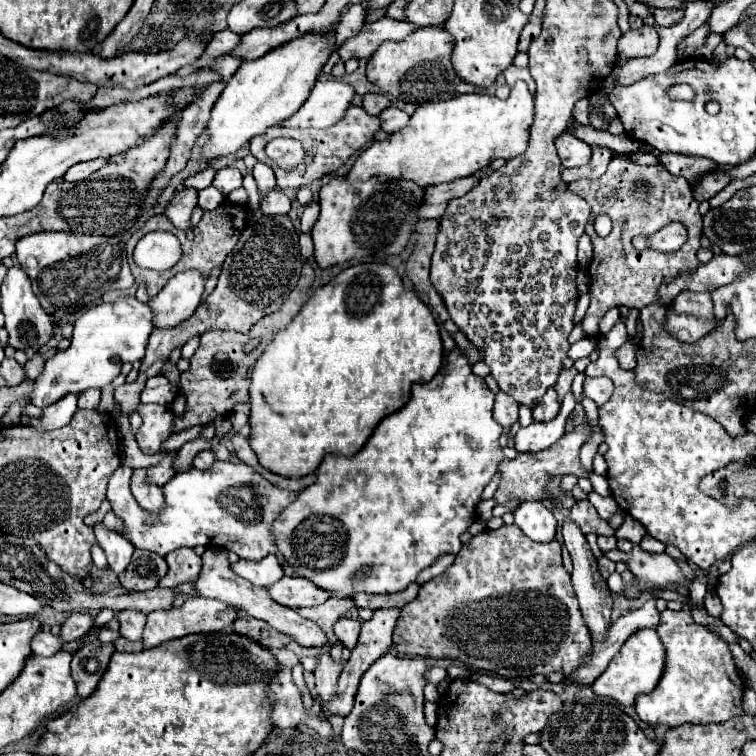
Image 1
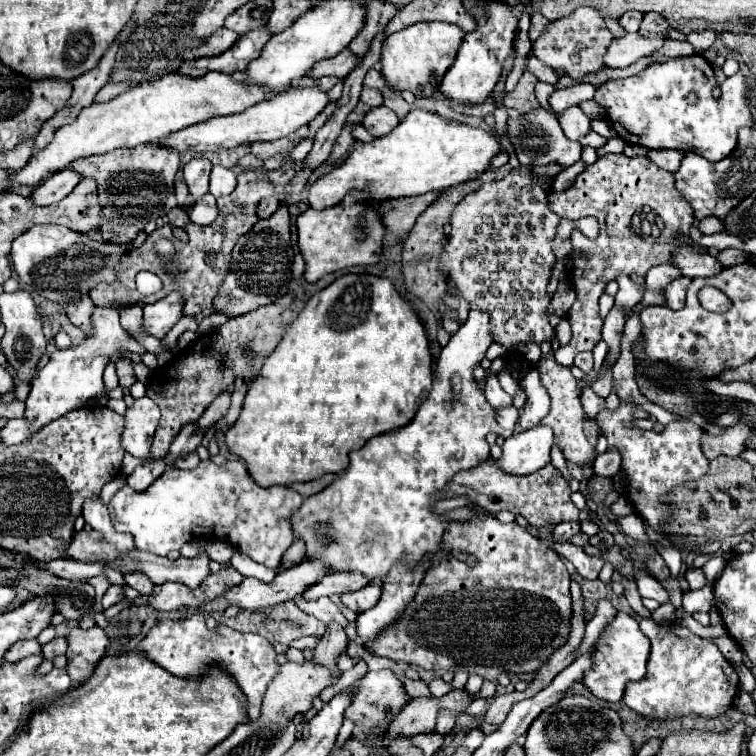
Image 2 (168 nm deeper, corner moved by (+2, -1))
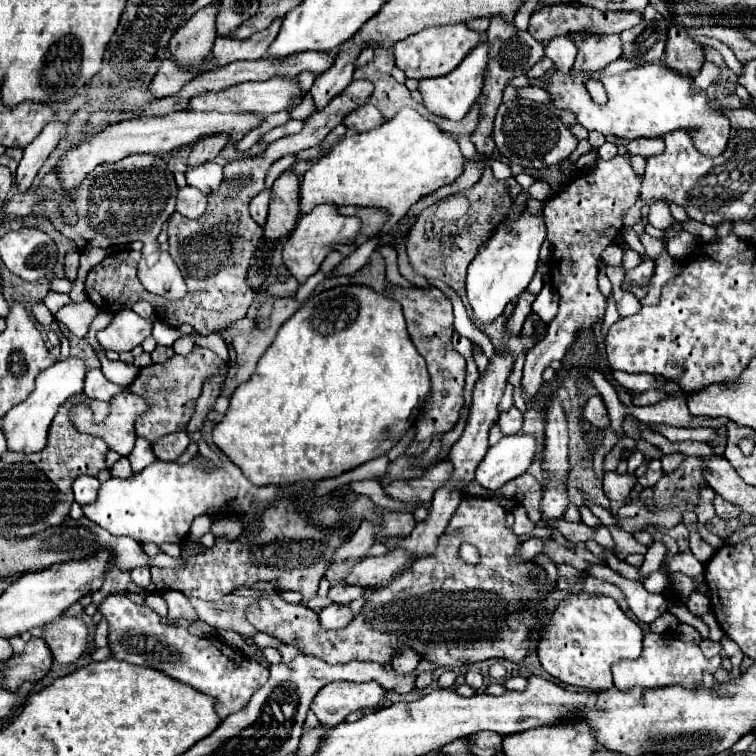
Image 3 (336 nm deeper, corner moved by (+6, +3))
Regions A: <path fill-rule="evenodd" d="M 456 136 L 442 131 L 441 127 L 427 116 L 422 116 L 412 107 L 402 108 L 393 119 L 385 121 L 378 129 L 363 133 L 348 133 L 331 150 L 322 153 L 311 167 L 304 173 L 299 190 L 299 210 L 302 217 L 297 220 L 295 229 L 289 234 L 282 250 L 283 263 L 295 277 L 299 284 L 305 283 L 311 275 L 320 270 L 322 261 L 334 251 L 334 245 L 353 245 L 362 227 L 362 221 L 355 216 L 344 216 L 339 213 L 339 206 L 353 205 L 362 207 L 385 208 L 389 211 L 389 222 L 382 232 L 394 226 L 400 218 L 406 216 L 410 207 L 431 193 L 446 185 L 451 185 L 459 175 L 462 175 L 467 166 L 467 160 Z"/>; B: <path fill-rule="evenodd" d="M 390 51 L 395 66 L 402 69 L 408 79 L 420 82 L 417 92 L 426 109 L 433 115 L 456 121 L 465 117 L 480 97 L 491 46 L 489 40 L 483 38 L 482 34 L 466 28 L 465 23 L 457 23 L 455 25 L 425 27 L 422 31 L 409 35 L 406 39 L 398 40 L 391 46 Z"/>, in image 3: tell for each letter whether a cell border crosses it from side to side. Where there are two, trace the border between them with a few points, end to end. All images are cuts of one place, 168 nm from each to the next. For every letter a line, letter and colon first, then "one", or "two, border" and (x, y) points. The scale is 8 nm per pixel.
A: two, border (338, 206), (332, 203), (316, 204), (308, 212), (302, 214)
B: two, border (482, 37), (451, 70), (444, 74), (426, 77), (419, 81)

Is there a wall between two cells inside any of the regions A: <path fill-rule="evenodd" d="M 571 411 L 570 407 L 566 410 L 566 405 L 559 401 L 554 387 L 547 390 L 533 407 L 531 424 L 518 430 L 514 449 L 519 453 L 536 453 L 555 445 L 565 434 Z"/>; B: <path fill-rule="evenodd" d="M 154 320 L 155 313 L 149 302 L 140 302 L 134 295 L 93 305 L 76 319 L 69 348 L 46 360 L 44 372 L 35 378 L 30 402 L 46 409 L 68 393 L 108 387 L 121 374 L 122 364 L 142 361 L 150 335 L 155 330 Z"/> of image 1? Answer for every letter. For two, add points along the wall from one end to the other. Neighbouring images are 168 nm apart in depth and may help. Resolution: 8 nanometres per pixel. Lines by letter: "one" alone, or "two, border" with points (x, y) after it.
A: two, border (563, 405), (555, 416), (548, 421), (533, 421)
B: one

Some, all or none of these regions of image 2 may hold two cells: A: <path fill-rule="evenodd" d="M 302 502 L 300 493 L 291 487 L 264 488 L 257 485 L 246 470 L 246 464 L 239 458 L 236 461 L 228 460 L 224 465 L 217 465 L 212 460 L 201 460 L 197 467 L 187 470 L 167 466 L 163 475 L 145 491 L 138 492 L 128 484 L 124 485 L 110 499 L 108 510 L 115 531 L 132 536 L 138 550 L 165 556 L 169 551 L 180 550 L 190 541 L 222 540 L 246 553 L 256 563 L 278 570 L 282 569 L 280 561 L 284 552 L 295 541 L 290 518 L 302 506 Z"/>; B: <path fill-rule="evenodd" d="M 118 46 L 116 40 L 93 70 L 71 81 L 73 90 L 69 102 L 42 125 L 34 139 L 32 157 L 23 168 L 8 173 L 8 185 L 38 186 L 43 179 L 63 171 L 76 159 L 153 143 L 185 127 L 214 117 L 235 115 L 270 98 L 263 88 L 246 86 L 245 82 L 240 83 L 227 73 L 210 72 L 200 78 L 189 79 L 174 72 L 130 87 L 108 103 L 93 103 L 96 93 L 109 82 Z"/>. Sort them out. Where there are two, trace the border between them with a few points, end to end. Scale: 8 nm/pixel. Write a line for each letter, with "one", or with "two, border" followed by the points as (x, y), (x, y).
A: one
B: two, border (93, 103), (87, 106), (71, 123), (64, 124), (50, 141), (32, 156)

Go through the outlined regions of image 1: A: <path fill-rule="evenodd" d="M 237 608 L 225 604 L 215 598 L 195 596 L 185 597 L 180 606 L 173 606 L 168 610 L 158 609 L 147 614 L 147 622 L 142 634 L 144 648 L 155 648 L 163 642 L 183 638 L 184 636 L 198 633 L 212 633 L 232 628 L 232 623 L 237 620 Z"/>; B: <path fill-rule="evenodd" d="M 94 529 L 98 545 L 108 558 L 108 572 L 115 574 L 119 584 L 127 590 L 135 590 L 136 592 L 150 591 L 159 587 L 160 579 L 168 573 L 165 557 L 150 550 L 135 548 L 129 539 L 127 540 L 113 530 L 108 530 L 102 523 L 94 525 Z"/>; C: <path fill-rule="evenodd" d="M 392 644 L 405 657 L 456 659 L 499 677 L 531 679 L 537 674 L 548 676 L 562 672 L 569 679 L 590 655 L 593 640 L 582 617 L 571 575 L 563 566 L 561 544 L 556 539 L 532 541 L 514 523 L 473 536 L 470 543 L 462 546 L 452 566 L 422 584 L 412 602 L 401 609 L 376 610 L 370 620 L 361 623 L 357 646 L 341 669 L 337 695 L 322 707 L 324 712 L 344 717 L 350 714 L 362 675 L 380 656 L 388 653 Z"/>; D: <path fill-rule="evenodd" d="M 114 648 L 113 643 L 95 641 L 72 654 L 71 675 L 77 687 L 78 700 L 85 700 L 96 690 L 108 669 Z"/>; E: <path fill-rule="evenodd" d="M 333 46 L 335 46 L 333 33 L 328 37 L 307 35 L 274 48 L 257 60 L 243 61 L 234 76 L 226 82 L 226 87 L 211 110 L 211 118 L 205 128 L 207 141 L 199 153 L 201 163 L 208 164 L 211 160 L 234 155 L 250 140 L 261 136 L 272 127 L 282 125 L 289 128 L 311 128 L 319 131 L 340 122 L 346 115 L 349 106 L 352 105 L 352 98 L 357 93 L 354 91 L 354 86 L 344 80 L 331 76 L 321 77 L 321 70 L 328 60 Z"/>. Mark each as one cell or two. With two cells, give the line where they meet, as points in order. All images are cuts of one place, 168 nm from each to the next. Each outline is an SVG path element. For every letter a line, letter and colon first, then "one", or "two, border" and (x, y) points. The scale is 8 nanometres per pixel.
A: one
B: two, border (135, 548), (125, 570), (116, 576)
C: two, border (400, 609), (392, 631), (393, 643)
D: one
E: two, border (321, 77), (313, 84), (302, 105), (281, 124)

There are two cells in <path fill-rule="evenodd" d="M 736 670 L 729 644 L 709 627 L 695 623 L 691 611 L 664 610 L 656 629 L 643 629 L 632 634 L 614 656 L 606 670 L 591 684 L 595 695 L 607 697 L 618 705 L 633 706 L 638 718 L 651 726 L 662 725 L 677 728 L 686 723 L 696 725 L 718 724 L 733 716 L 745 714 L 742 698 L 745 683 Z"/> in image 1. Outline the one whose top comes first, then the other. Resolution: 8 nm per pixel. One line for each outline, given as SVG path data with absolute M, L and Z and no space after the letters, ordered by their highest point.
M664 610L660 616L660 623L656 628L658 636L666 650L666 666L658 686L651 693L641 694L636 698L635 706L638 718L651 726L662 725L677 728L686 723L696 725L718 724L733 716L745 714L742 698L745 683L736 670L736 663L732 657L729 644L721 636L717 636L709 627L695 623L691 611Z
M656 629L639 630L639 633L632 634L631 638L624 642L619 654L612 658L600 677L594 679L592 690L595 695L612 699L618 705L635 706L638 696L651 693L658 686L664 674L666 656L664 644Z

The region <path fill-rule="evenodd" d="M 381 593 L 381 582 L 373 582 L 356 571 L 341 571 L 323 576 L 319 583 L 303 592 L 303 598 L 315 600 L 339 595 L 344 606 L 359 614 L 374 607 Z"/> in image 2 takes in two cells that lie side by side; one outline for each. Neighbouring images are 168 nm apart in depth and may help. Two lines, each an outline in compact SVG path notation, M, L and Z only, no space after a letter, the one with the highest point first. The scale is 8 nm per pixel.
M356 571L333 572L331 575L323 576L319 583L315 583L312 587L307 588L303 592L303 598L315 600L333 595L342 595L348 592L359 591L362 587L371 584L371 579L364 574Z
M372 581L370 585L362 587L359 591L348 592L339 596L344 606L359 614L374 607L378 603L381 593L381 582Z

